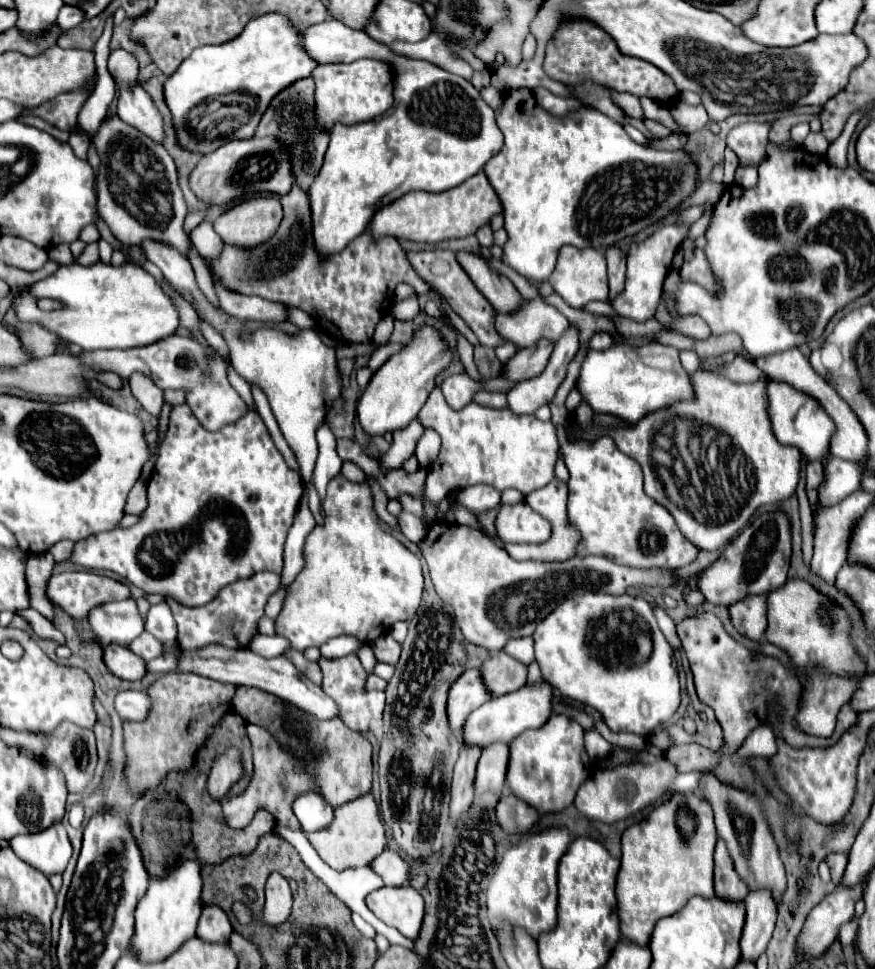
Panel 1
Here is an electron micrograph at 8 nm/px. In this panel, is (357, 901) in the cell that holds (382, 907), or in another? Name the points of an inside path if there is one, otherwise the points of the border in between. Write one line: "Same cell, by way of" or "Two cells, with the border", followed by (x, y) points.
Two cells, with the border (385, 885), (379, 890), (374, 890), (367, 897), (368, 908), (382, 922), (396, 928), (406, 938), (414, 941)

